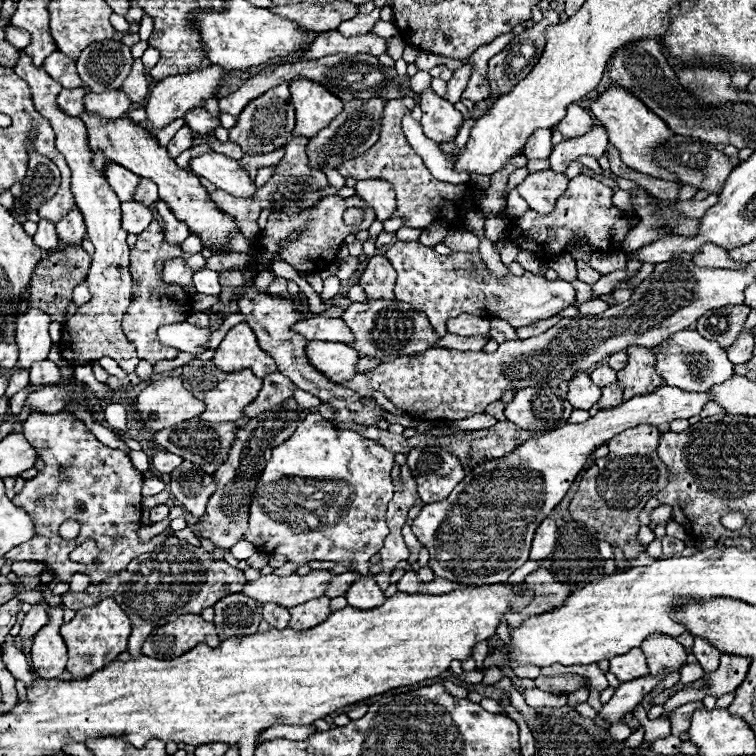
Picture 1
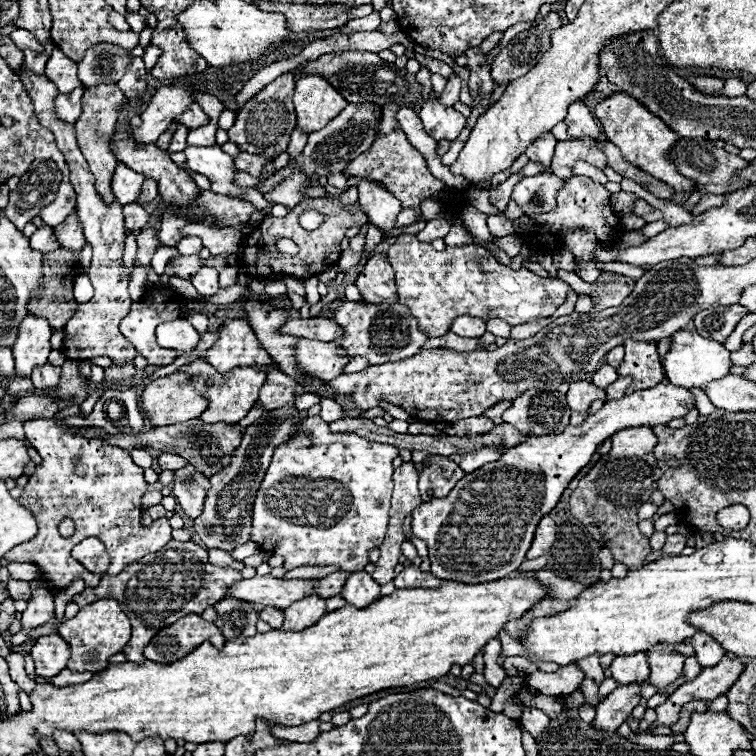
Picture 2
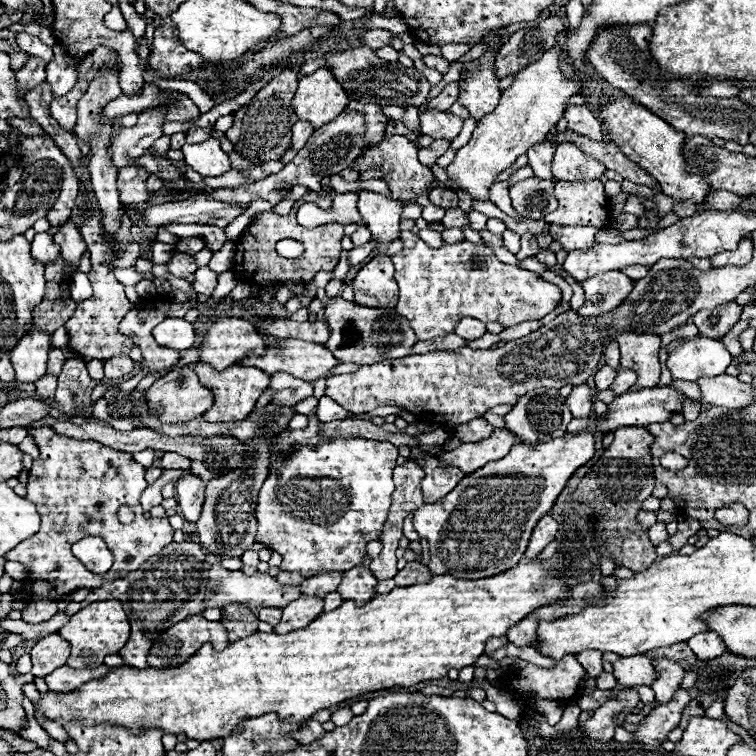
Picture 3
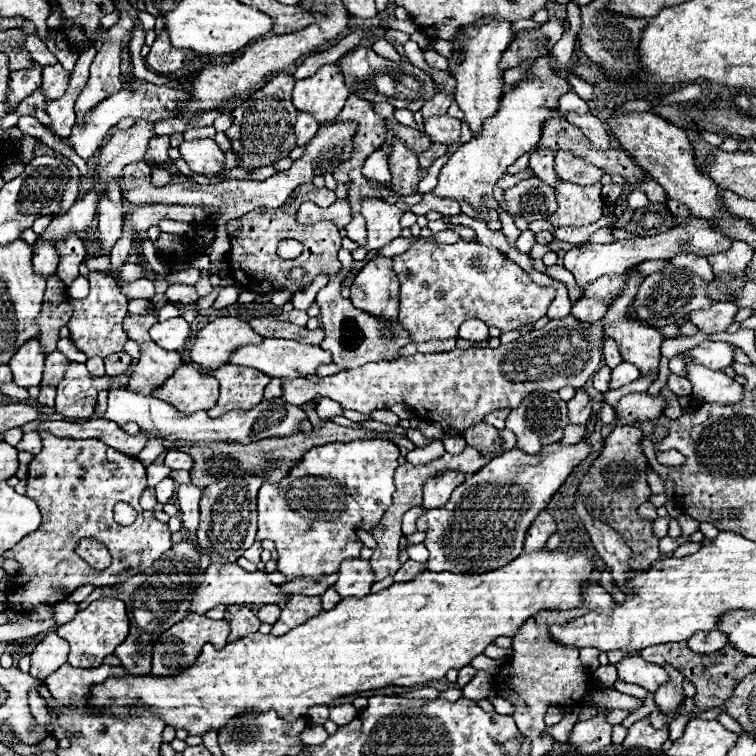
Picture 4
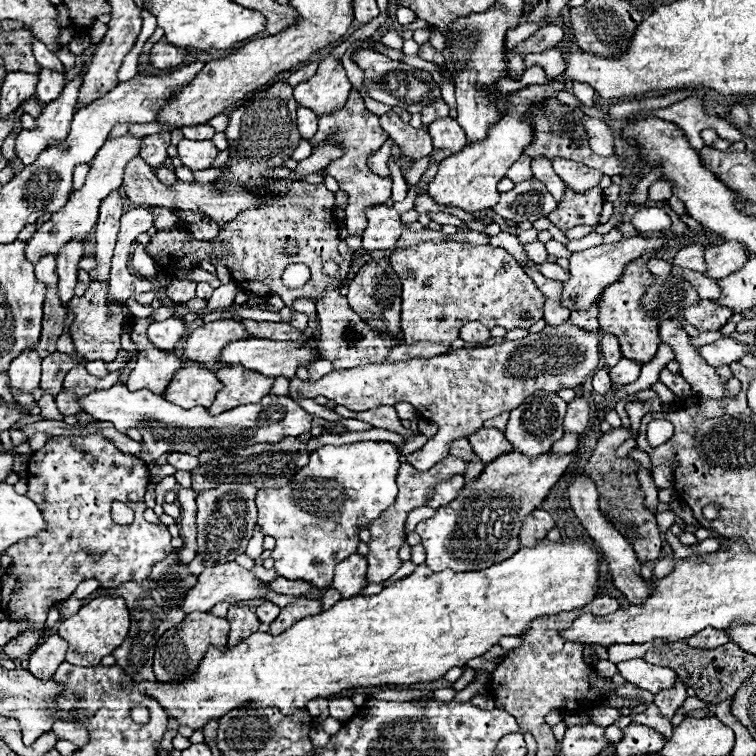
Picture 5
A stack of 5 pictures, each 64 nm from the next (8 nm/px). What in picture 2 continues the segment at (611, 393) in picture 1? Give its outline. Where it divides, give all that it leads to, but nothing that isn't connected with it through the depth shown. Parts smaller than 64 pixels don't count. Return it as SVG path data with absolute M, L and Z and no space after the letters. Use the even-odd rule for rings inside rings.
M618 378L616 382L612 382L606 390L606 402L608 400L620 400L620 396L624 396L624 390L630 386L630 378Z

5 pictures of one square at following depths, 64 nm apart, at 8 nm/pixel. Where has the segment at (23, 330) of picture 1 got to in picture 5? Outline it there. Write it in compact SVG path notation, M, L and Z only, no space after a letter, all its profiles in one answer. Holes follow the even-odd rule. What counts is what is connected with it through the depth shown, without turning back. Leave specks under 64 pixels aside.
M32 348L24 350L20 356L16 356L10 362L10 368L8 368L10 388L28 390L28 392L32 392L34 388L40 388L40 370L42 370L40 356L36 356Z

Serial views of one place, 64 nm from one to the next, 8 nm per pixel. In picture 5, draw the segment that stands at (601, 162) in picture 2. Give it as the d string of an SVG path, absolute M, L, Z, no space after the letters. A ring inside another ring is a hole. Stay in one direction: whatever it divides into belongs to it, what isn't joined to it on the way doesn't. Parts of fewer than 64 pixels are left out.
M564 158L552 160L552 166L554 166L556 174L564 180L564 184L568 184L576 192L586 192L586 190L598 186L600 178L602 178L602 174L596 172L594 168L588 168L574 160L564 160Z

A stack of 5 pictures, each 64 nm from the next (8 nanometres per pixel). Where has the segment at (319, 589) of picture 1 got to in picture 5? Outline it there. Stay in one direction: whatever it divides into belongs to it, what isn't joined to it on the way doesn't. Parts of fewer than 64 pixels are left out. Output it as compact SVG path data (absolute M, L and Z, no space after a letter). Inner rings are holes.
M226 562L226 564L218 564L212 568L206 568L200 576L198 576L198 584L188 592L188 596L184 598L184 612L210 612L218 602L228 602L228 604L238 604L242 600L260 600L260 598L268 598L270 594L270 586L266 582L260 582L250 570L244 570L242 566L238 566L236 562Z

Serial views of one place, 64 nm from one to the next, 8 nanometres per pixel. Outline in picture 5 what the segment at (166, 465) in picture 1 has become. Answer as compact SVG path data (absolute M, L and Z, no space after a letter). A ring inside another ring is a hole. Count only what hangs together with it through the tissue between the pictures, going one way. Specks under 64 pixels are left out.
M182 452L168 454L168 464L172 464L176 470L194 470L198 466L198 458Z

